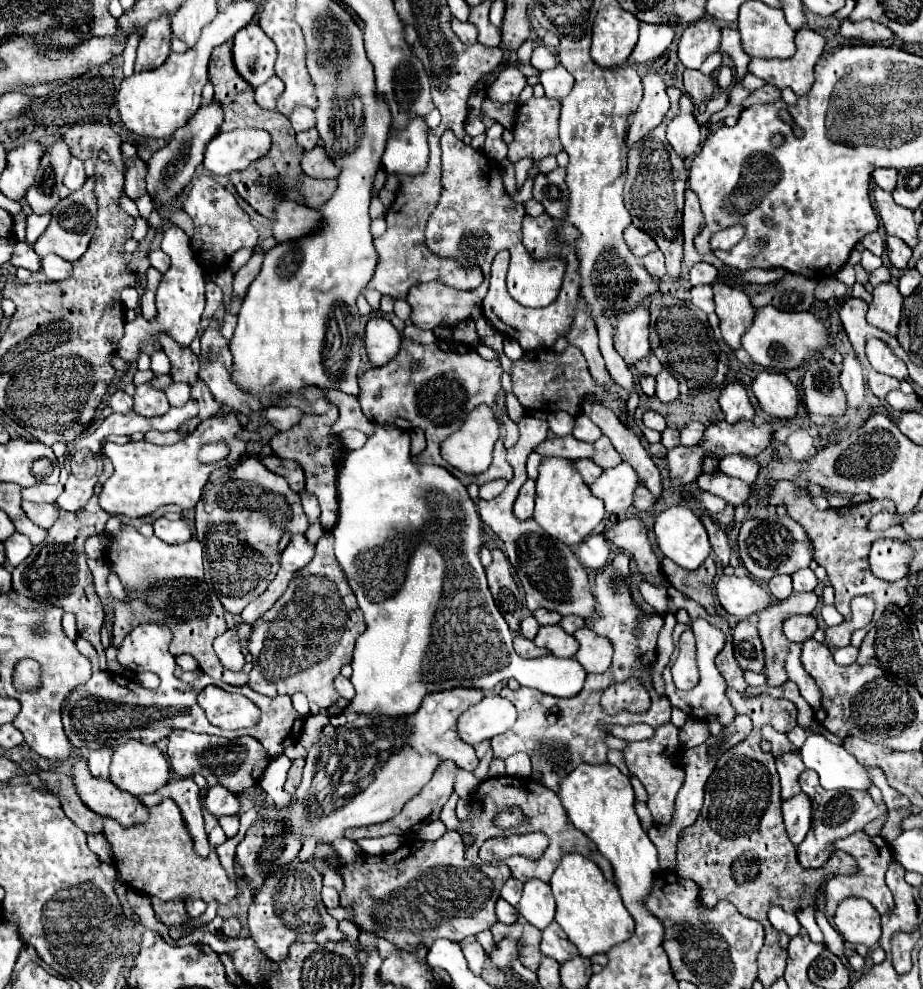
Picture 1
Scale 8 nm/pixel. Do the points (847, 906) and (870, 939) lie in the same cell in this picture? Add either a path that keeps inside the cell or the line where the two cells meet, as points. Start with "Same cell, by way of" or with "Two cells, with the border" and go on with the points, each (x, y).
Same cell, by way of (849, 927)

